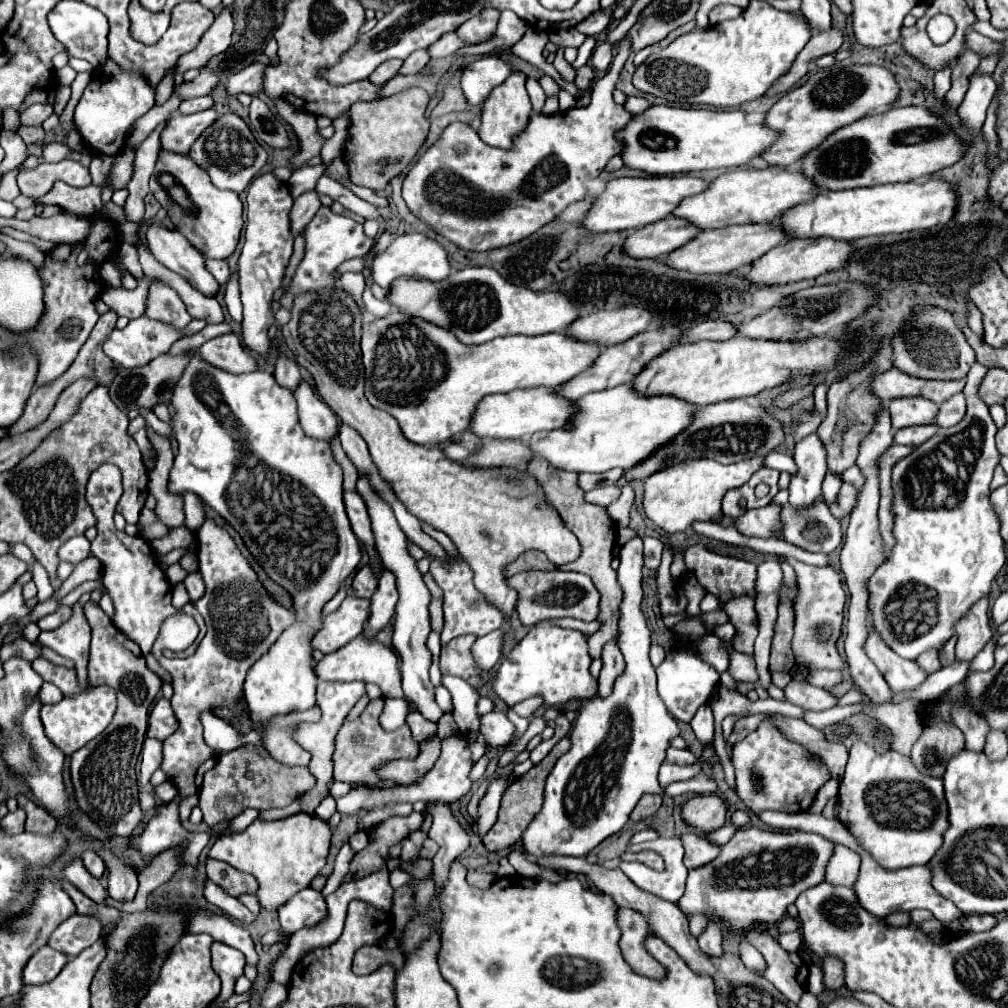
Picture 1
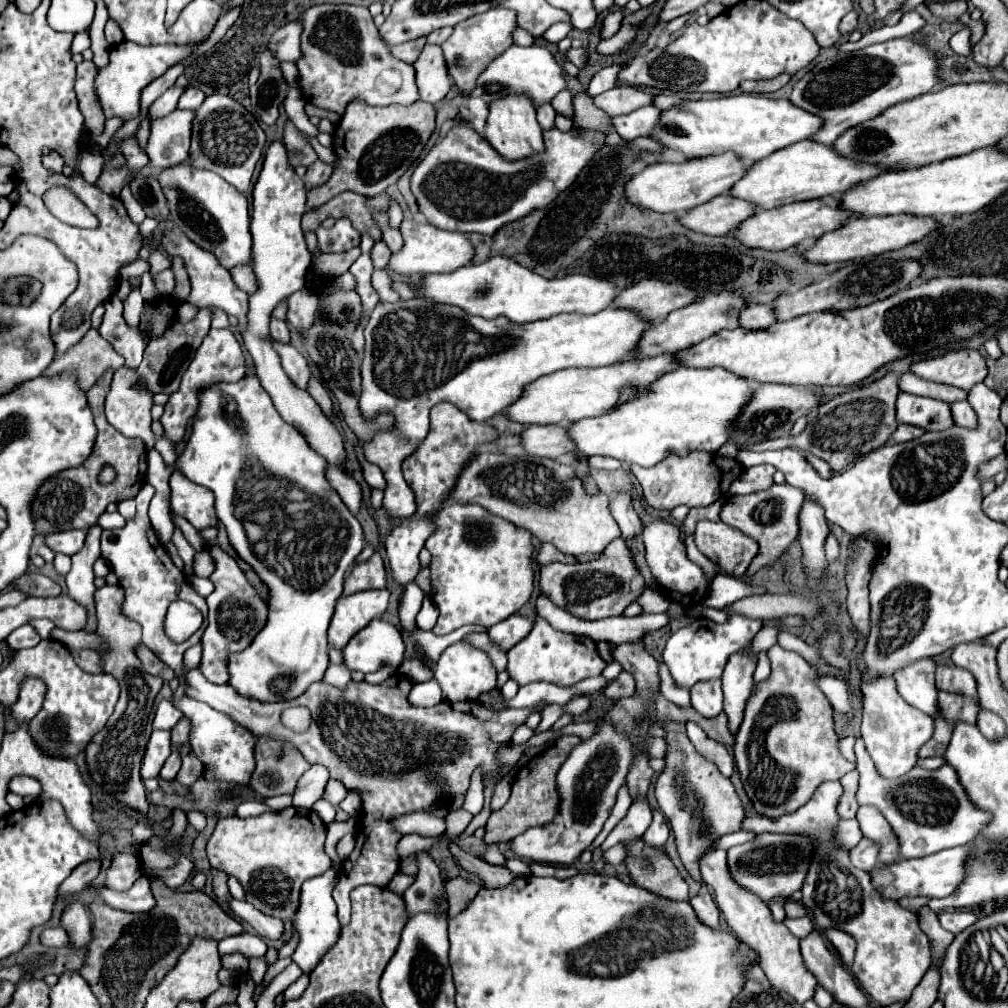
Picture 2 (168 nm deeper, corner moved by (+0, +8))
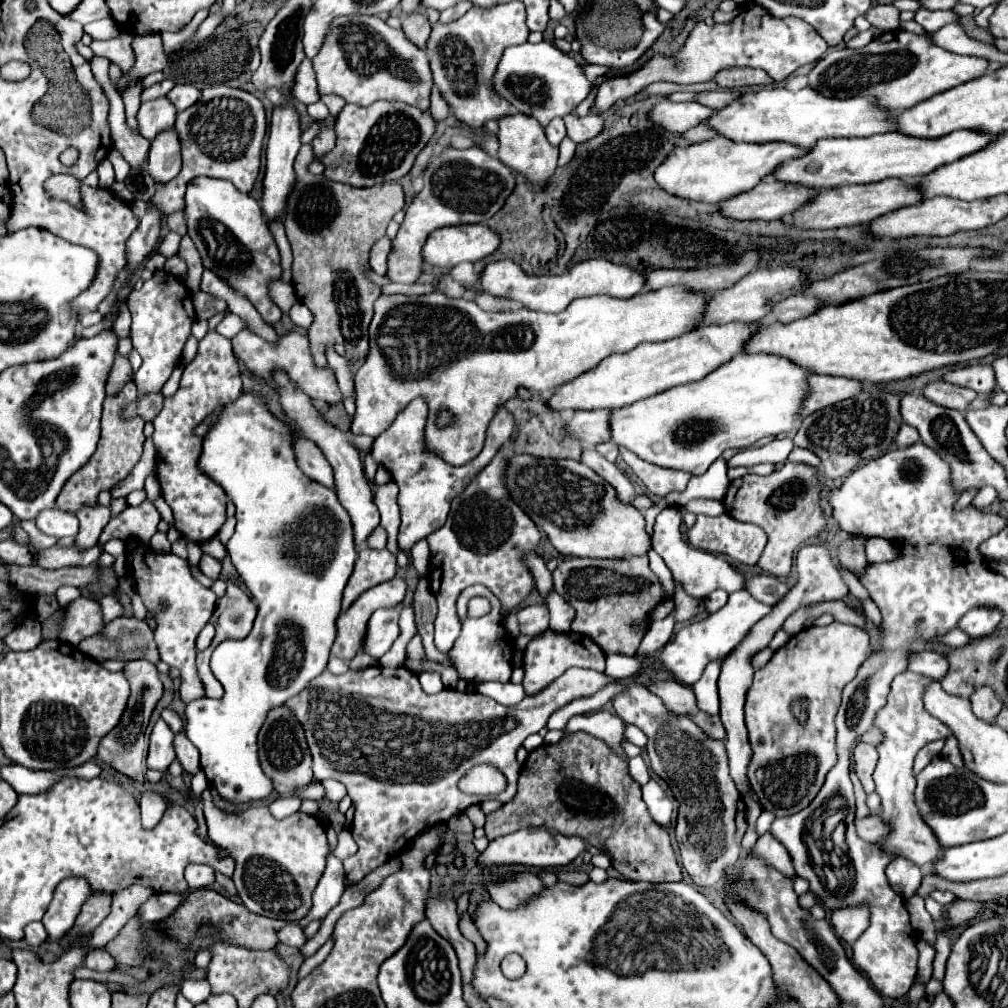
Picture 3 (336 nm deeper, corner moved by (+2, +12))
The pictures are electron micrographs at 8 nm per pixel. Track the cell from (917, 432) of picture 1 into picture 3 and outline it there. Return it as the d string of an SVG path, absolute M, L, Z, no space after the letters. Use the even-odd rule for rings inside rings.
M901 424L901 430L899 430L897 438L895 438L897 446L899 446L899 448L905 448L905 446L911 446L911 444L915 444L917 440L919 440L919 432L917 432L913 426Z

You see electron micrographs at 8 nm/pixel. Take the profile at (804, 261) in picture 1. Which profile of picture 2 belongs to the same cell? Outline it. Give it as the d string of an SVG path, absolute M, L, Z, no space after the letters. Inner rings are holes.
M871 216L871 218L851 218L837 230L825 232L811 246L801 250L801 258L809 264L831 264L831 262L849 262L855 258L877 256L889 250L903 248L911 242L921 240L927 232L935 230L937 220L933 218L917 218L917 216Z

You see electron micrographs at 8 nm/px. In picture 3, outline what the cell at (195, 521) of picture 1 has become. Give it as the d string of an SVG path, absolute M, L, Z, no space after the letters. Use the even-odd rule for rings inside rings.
M209 332L199 342L195 360L185 366L179 390L173 396L165 398L163 410L153 420L153 444L157 450L155 476L161 486L161 496L173 510L173 524L185 540L197 544L211 540L227 520L227 494L215 480L211 480L207 474L199 470L197 462L201 456L203 438L197 436L193 430L211 412L225 408L227 404L235 402L241 394L241 372L237 360L233 360L231 340L217 336L217 332Z

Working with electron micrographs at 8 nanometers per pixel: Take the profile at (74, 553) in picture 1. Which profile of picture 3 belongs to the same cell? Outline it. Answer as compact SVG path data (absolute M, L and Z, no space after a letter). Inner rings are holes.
M49 508L39 512L39 516L35 518L37 528L41 528L41 532L49 534L49 536L57 536L57 538L65 538L65 536L75 536L79 532L79 524L73 512L63 512L59 508Z

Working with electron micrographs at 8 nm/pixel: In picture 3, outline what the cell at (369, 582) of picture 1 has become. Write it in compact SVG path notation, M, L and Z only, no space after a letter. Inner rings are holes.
M363 548L359 550L359 558L355 562L355 570L345 586L343 594L343 612L369 588L393 578L397 572L395 554L385 550Z

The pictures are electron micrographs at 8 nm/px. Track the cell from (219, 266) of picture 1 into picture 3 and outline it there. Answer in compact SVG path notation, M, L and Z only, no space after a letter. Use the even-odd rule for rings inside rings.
M277 280L271 286L271 298L283 310L283 314L287 314L291 310L291 306L297 302L297 296L295 296L293 286L289 282L281 282L281 280Z

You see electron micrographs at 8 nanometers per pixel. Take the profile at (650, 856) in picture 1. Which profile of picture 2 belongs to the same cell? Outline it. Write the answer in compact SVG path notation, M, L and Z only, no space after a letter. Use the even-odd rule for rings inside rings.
M653 812L653 822L643 834L643 842L649 848L663 848L665 840L669 836L669 824L661 812Z

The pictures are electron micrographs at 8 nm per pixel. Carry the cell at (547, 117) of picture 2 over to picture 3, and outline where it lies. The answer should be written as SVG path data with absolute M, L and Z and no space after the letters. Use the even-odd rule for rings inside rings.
M561 118L553 120L553 124L549 124L549 128L545 128L545 134L547 134L547 140L549 140L553 146L559 146L561 140L567 136L565 122L563 122Z

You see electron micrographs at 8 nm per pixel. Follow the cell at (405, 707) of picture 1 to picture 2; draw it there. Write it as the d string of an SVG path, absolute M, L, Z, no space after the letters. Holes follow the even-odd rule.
M435 680L429 682L421 682L421 684L413 684L409 696L407 696L409 704L415 708L431 708L435 704L439 704L441 698L441 688Z

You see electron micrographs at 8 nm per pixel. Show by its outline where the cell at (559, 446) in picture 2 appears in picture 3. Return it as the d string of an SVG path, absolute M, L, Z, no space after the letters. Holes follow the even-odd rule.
M579 410L567 424L567 430L587 446L595 446L601 442L611 440L609 430L609 418L611 410Z

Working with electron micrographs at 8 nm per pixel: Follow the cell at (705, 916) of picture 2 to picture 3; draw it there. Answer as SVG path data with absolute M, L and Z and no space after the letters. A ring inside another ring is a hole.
M631 684L629 690L613 700L615 712L621 720L635 724L647 734L647 754L651 758L651 768L655 774L659 774L663 780L667 780L671 792L679 800L679 818L677 818L677 842L681 850L681 864L693 878L697 886L717 886L729 866L733 866L741 856L741 838L747 830L745 822L745 804L741 794L737 792L727 766L727 754L725 754L725 742L715 740L707 736L691 718L679 716L679 714L667 714L671 710L665 708L663 700L651 694L645 686Z

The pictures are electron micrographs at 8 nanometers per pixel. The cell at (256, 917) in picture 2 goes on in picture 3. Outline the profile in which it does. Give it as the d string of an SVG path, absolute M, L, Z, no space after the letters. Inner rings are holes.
M289 924L289 926L281 928L281 932L279 932L279 940L281 940L283 944L295 946L295 948L303 948L303 944L307 942L303 928L297 926L297 924Z

